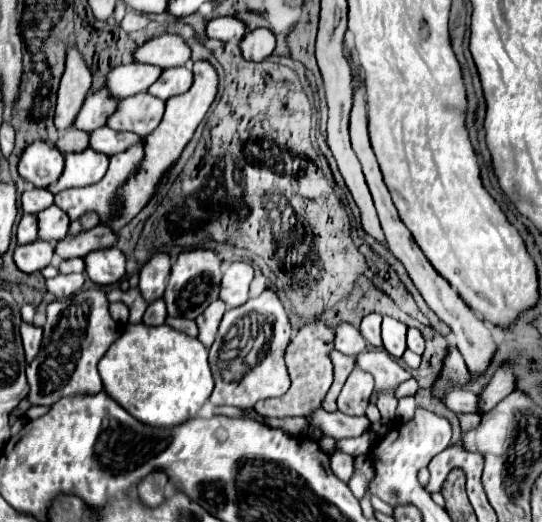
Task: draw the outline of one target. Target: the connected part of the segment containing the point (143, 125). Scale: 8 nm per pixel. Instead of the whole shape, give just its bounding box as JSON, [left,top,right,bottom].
[106,93,164,135]

